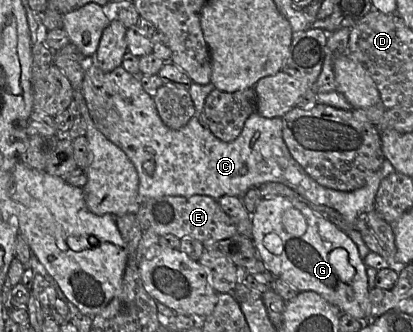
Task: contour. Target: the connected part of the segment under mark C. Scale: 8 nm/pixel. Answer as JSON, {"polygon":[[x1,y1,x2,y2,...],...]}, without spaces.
{"polygon":[[85,58,79,63,85,70,81,92,95,127,109,141,123,150,136,168,139,179,138,204,163,196,205,195,218,200,226,195,242,196,251,188,259,188,268,182,277,182,293,189,313,204,336,210,347,222,355,223,359,216,365,216,375,210,375,198,381,180,395,172,391,163,385,159,374,177,362,188,345,192,323,187,315,182,291,156,283,139,282,118,265,118,254,112,246,120,237,139,229,143,215,137,209,128,204,128,199,123,198,117,195,116,183,128,172,130,161,120,154,99,144,90,139,75,128,73,122,65,111,72,104,72,95,64,94,58]]}

